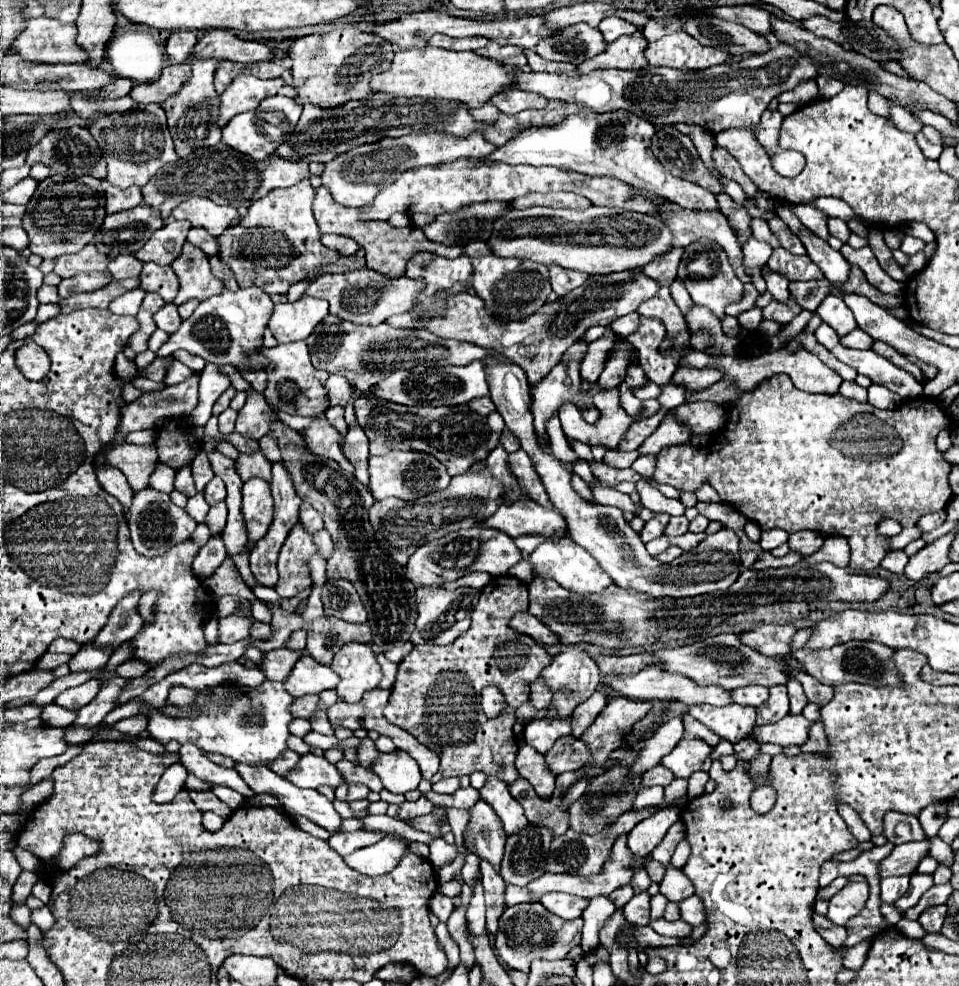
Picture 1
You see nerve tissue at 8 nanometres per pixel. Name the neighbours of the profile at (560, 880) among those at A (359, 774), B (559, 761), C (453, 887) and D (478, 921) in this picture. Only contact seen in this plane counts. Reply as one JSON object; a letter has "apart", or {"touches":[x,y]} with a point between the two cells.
{"A":"apart","B":"apart","C":"apart","D":"apart"}

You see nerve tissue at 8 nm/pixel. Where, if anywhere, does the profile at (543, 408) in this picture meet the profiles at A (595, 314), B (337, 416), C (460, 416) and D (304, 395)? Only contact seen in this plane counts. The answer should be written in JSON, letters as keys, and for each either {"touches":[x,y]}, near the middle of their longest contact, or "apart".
{"A":{"touches":[557,364]},"B":"apart","C":"apart","D":"apart"}

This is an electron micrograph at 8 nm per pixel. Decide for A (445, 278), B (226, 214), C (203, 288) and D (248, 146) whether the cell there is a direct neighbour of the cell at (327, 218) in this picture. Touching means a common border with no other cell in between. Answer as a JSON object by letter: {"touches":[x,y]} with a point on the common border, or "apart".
{"A":{"touches":[432,252]},"B":"apart","C":"apart","D":"apart"}

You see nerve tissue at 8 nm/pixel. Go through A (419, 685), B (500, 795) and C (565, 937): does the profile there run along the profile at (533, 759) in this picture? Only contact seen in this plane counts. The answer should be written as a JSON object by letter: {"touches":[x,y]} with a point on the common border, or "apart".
{"A":{"touches":[515,758]},"B":"apart","C":"apart"}

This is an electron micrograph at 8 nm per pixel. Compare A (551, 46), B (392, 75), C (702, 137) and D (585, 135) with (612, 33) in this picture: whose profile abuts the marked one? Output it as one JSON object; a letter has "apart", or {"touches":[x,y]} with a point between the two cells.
{"A":{"touches":[601,34]},"B":"apart","C":"apart","D":"apart"}

